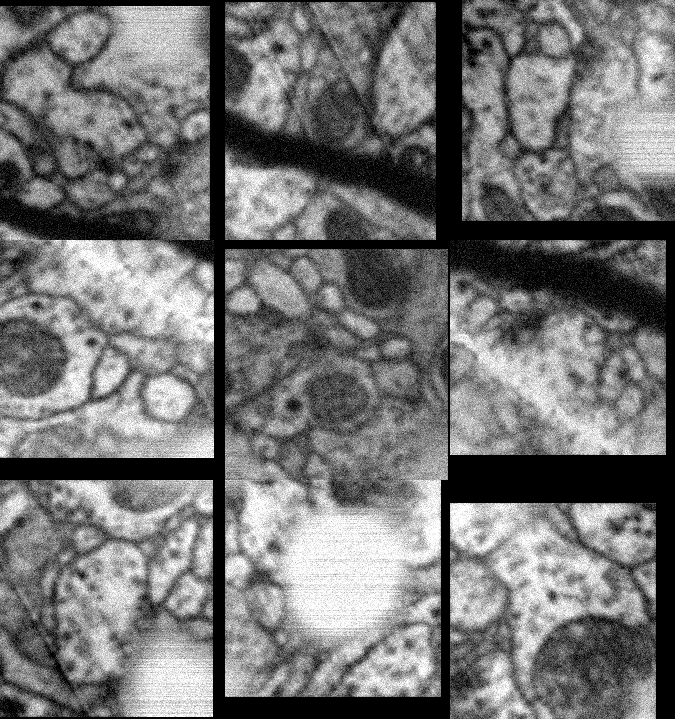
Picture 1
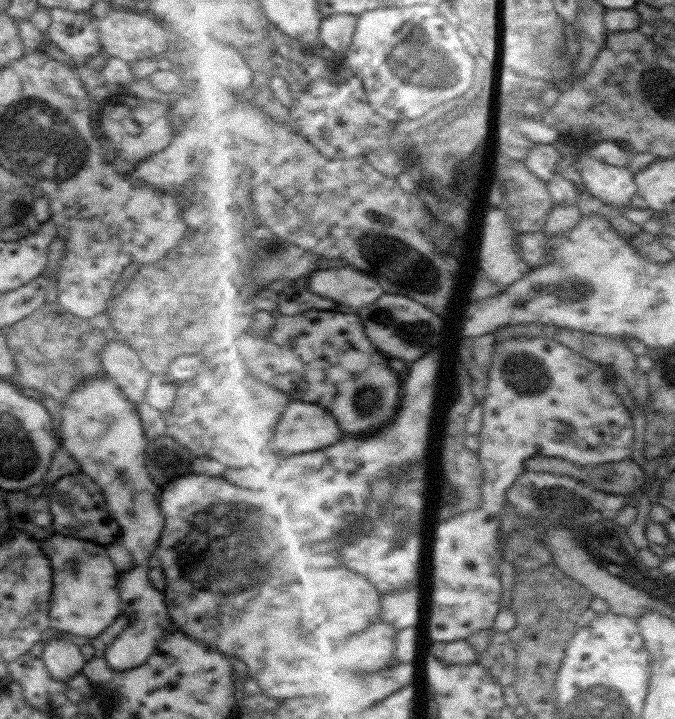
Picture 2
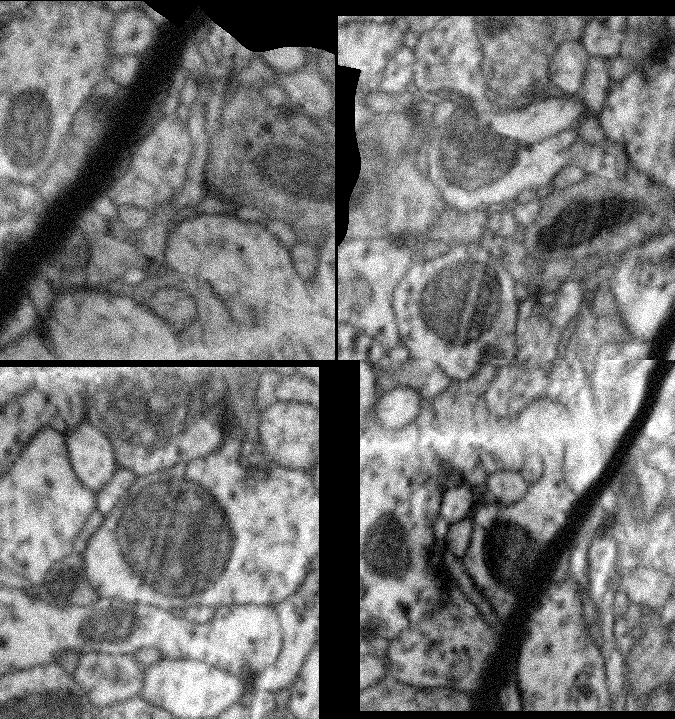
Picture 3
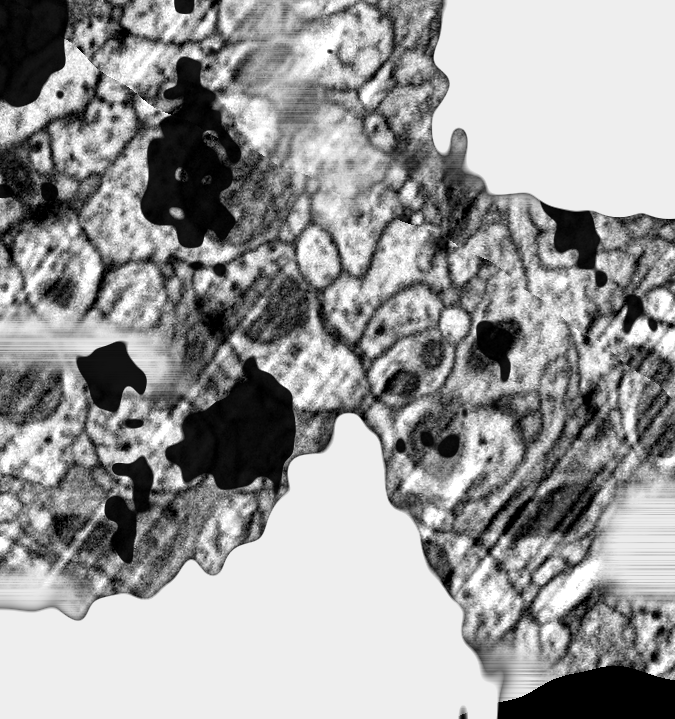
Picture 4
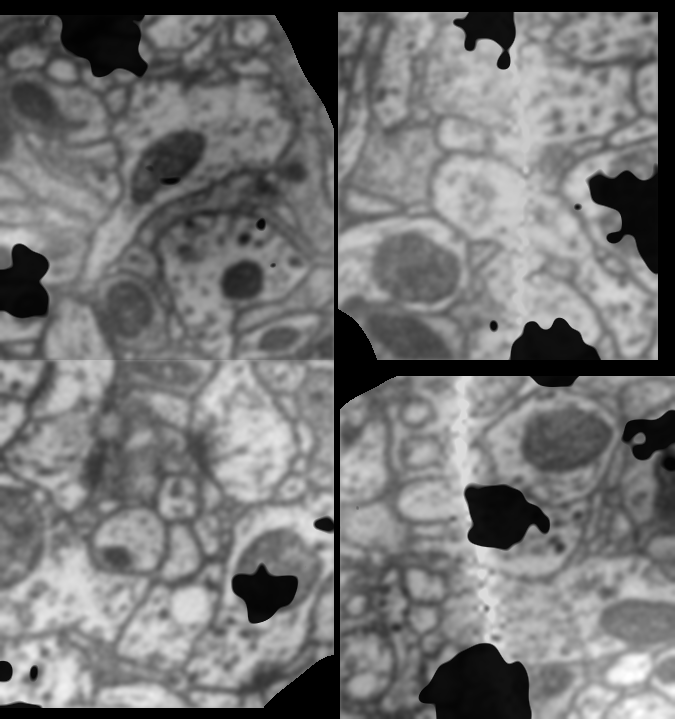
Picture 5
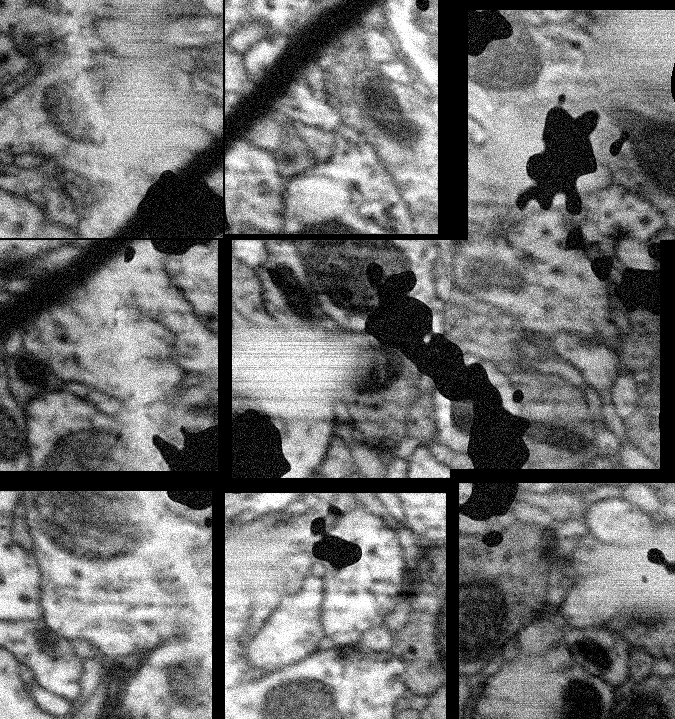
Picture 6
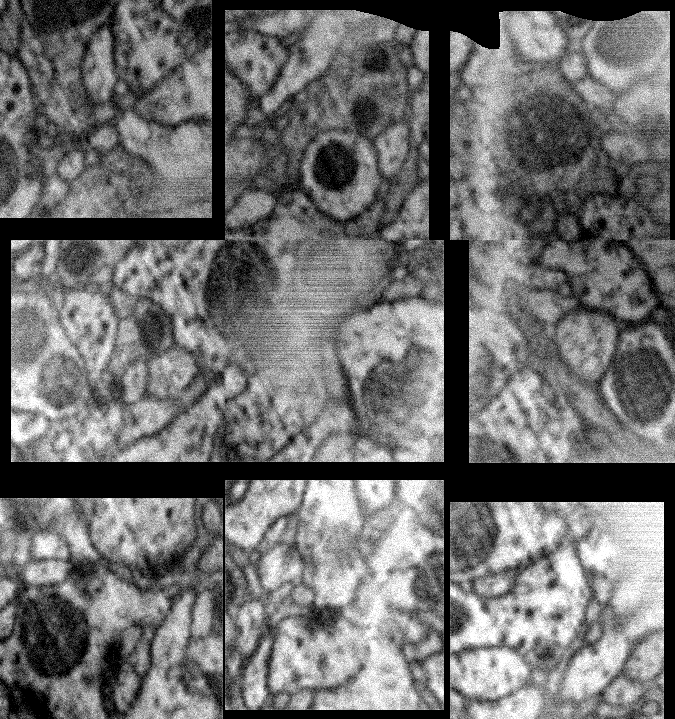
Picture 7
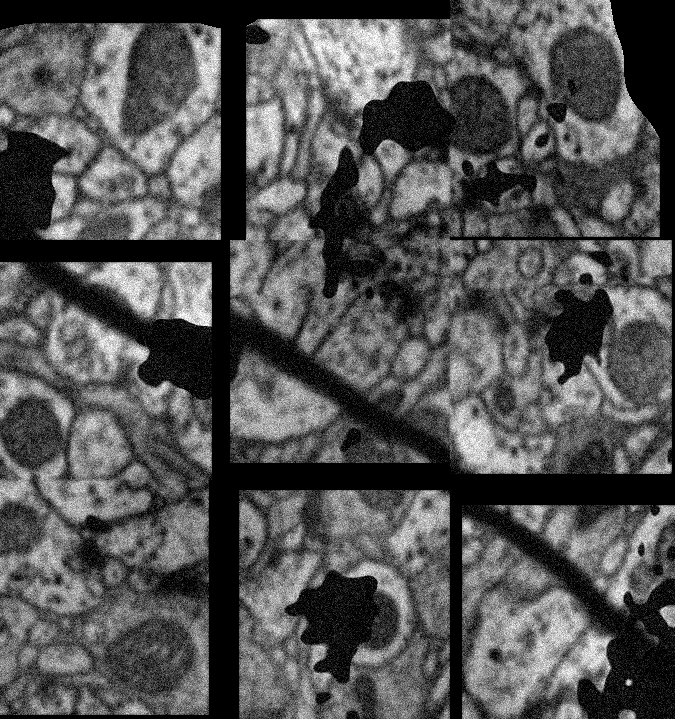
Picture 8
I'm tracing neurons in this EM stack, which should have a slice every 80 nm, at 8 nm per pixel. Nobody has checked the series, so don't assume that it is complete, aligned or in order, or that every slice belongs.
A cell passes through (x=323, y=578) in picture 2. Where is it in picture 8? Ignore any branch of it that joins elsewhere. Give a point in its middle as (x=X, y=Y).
(x=98, y=449)

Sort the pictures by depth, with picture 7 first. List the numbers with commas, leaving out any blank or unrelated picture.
7, 8, 6, 3, 4, 1, 5, 2

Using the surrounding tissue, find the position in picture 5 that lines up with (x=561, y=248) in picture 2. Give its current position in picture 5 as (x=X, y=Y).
(x=138, y=132)

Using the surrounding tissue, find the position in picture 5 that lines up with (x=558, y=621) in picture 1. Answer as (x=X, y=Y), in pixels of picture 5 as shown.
(x=46, y=562)

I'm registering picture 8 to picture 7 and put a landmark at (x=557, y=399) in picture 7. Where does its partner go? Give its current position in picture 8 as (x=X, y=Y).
(x=116, y=387)

